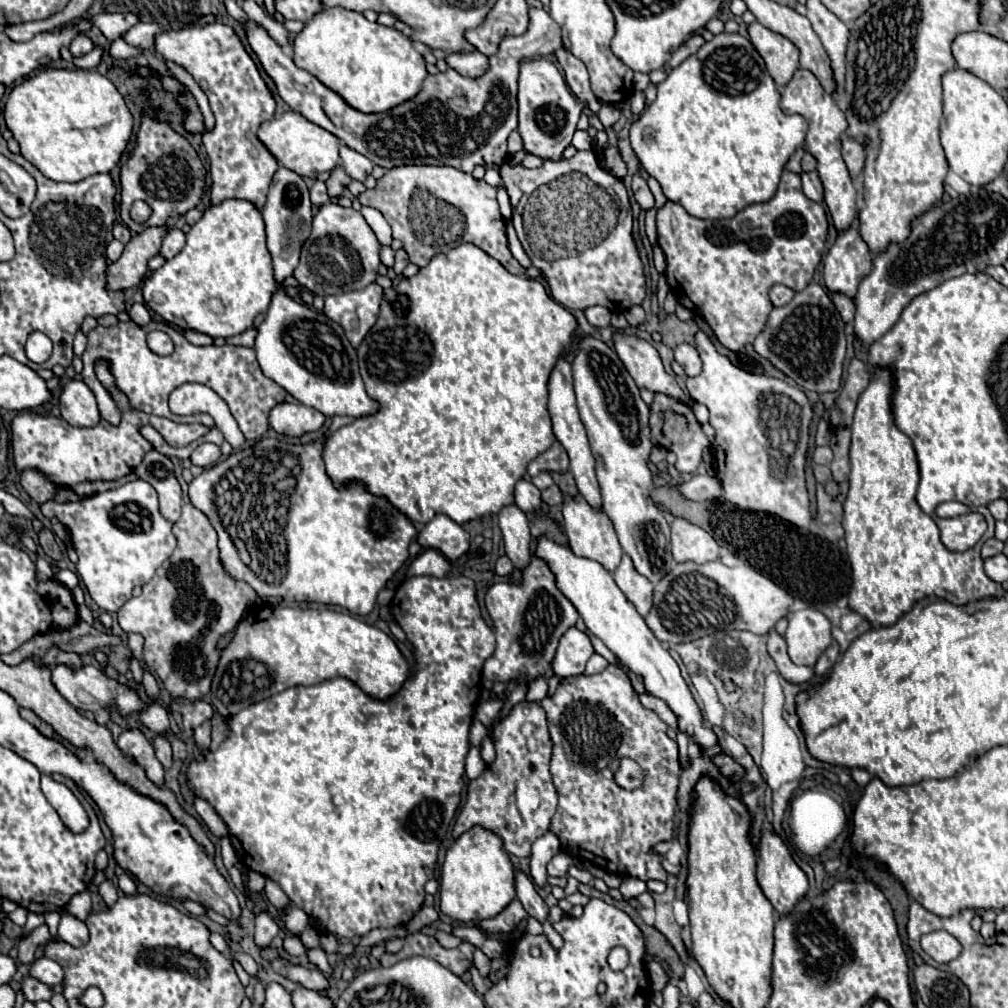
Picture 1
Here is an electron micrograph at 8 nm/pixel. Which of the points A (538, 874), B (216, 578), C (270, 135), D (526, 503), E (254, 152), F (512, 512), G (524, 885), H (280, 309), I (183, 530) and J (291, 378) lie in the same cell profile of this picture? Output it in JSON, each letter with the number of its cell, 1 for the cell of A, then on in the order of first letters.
{"A":1,"B":2,"C":3,"D":4,"E":5,"F":6,"G":7,"H":8,"I":2,"J":8}

